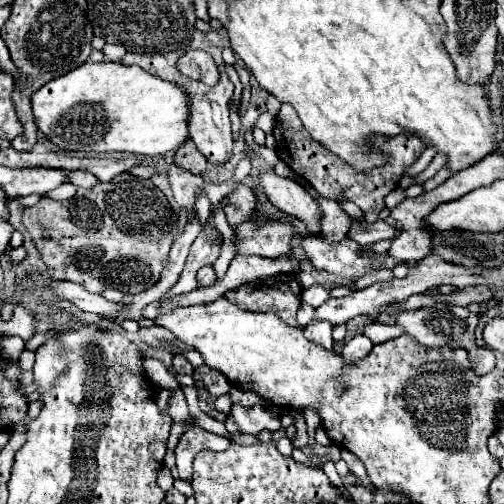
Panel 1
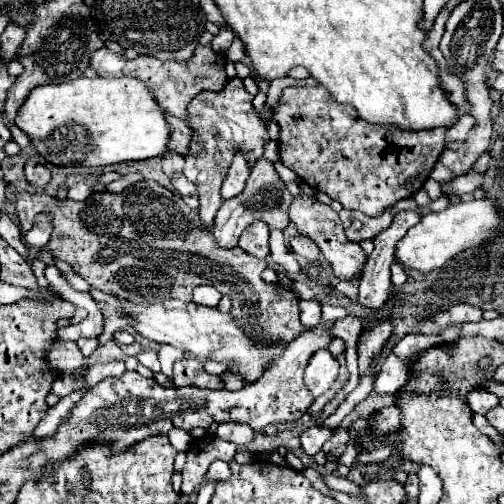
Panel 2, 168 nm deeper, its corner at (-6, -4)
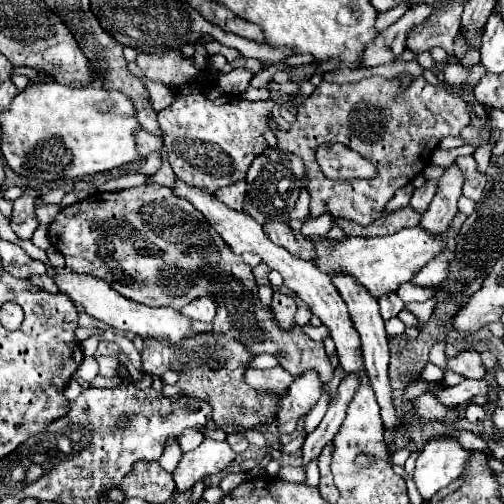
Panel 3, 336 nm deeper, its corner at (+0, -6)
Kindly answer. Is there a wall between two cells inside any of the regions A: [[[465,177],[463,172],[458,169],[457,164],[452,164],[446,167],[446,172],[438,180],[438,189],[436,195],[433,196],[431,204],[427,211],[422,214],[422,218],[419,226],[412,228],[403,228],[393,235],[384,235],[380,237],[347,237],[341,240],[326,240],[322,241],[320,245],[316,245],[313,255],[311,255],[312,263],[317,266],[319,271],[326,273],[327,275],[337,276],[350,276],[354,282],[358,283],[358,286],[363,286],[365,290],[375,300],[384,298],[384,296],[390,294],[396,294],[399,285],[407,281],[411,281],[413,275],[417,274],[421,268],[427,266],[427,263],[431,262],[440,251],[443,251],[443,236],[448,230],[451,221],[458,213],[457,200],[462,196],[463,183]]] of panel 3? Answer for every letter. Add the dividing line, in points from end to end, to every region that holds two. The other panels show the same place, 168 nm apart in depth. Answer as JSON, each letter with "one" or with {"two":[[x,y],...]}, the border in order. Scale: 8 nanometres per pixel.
{"A":{"two":[[419,225],[431,234],[443,234]]}}

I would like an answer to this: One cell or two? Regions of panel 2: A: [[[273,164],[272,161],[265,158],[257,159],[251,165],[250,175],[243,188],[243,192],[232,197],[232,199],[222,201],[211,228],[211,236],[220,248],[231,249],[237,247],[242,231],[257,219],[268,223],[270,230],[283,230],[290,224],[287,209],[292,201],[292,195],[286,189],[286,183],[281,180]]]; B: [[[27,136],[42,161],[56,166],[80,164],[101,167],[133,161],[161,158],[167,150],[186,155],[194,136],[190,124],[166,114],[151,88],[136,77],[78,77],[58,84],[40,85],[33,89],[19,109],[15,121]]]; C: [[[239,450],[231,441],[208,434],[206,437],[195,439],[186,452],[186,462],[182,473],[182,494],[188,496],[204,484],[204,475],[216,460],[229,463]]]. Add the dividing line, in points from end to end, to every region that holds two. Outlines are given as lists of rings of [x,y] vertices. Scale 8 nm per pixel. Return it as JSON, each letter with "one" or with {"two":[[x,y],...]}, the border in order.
{"A":"one","B":{"two":[[166,114],[165,117],[171,131],[167,144],[168,149]]},"C":"one"}

